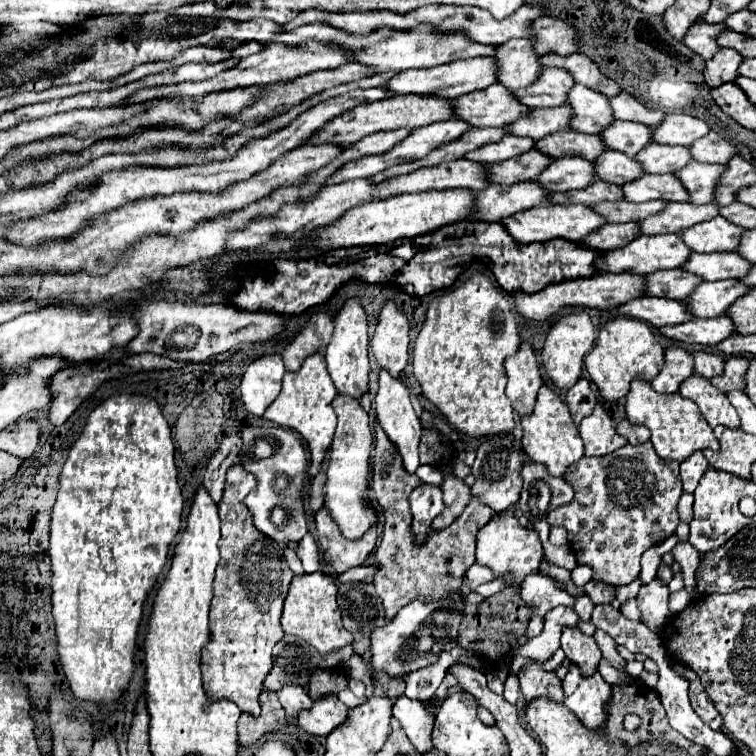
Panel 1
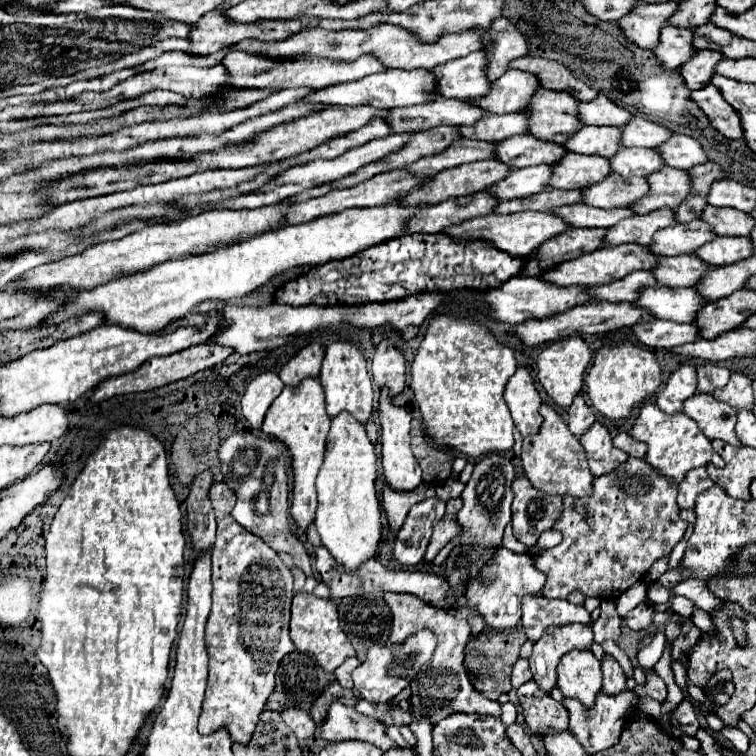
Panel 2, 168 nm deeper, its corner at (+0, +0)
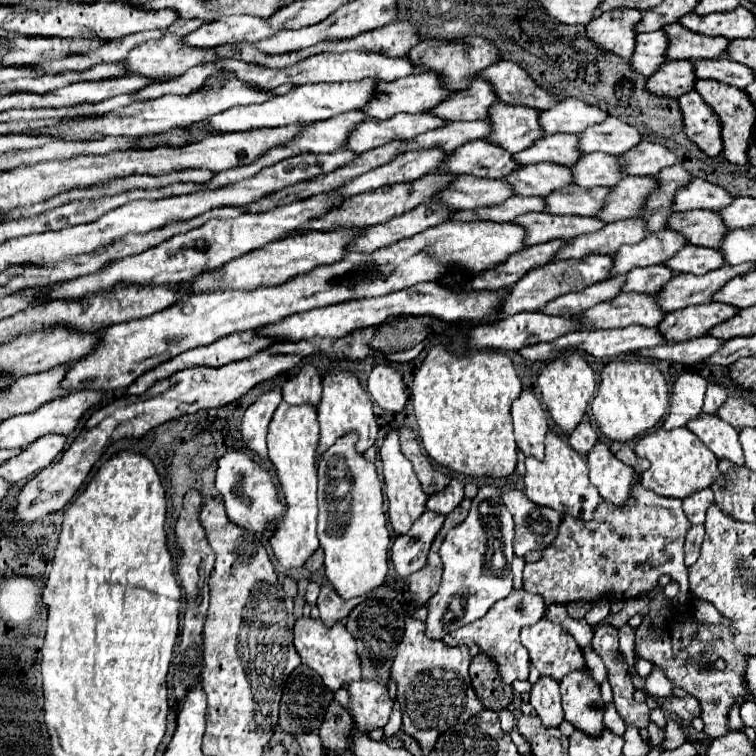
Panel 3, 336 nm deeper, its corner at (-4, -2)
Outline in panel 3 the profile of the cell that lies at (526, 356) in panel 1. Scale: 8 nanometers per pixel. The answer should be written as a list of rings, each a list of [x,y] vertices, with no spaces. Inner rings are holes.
[[[524,387],[518,399],[512,403],[514,435],[518,449],[528,457],[544,457],[544,439],[548,433],[548,417],[530,387]]]

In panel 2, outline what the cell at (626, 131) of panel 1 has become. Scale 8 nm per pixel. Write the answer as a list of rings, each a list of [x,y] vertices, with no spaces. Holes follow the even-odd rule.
[[[582,127],[566,143],[568,153],[610,157],[618,151],[618,129],[616,127]]]

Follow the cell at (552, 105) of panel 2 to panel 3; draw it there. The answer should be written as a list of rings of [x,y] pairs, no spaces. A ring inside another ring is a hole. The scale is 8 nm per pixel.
[[[494,103],[490,107],[490,121],[494,123],[494,131],[488,141],[510,153],[520,153],[544,137],[542,127],[538,127],[538,109],[530,109],[528,105]]]

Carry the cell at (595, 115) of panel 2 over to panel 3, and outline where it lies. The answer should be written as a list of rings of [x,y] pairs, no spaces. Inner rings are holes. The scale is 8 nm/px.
[[[568,97],[560,105],[546,109],[540,113],[540,125],[544,127],[546,135],[554,133],[582,133],[582,129],[588,129],[590,125],[598,125],[598,121],[604,121],[608,113],[602,113],[602,109],[596,109],[596,105],[586,105],[584,101],[578,101],[574,97]]]

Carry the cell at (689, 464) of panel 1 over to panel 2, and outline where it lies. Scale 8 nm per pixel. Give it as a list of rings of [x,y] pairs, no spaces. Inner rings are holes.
[[[700,467],[700,469],[690,471],[690,475],[686,475],[686,479],[678,485],[678,499],[676,499],[678,507],[680,509],[692,509],[696,503],[696,497],[702,491],[706,491],[710,485],[714,485],[714,483],[708,477],[706,469]]]

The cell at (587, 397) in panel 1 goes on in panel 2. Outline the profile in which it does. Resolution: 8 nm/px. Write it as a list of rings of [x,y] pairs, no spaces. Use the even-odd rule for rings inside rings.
[[[578,395],[578,397],[574,399],[574,403],[568,407],[566,415],[568,415],[568,429],[570,429],[576,437],[584,435],[584,433],[594,425],[594,421],[596,421],[592,409],[586,405],[586,399],[584,399],[582,395]]]

